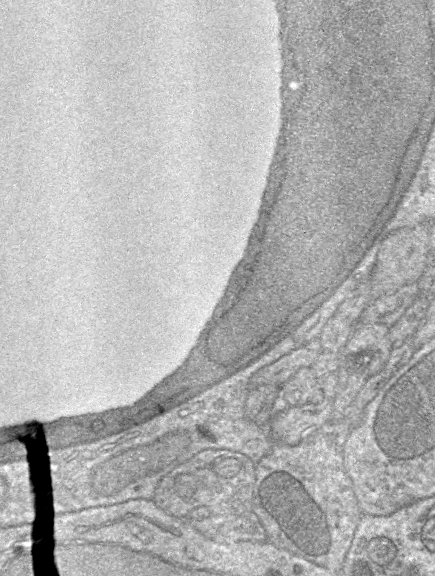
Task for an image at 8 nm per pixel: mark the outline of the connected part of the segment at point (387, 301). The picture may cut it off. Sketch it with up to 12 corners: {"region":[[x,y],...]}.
{"region":[[417,283],[373,299],[359,321],[391,328],[419,296]]}

